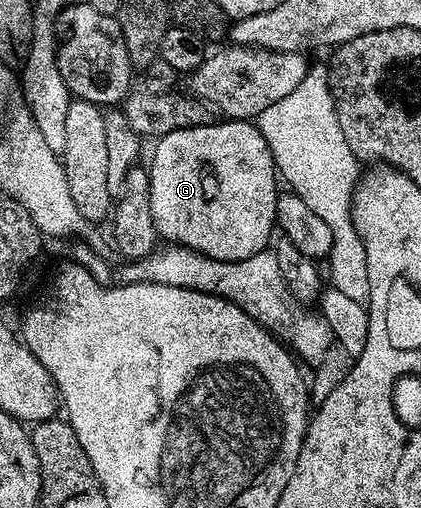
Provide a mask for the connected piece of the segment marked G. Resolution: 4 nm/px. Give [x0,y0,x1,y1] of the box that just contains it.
[147,119,279,261]

